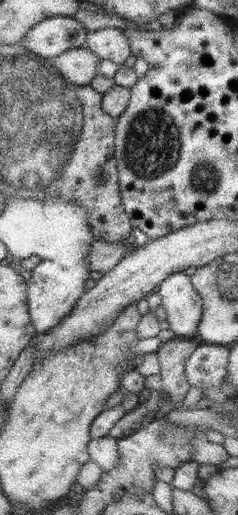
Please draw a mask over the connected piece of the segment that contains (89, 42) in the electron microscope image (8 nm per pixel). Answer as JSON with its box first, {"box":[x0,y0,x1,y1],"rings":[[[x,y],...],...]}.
{"box":[84,28,131,66],"rings":[[[104,28],[88,32],[84,47],[94,52],[101,60],[107,59],[122,66],[131,55],[130,45],[122,30]]]}

